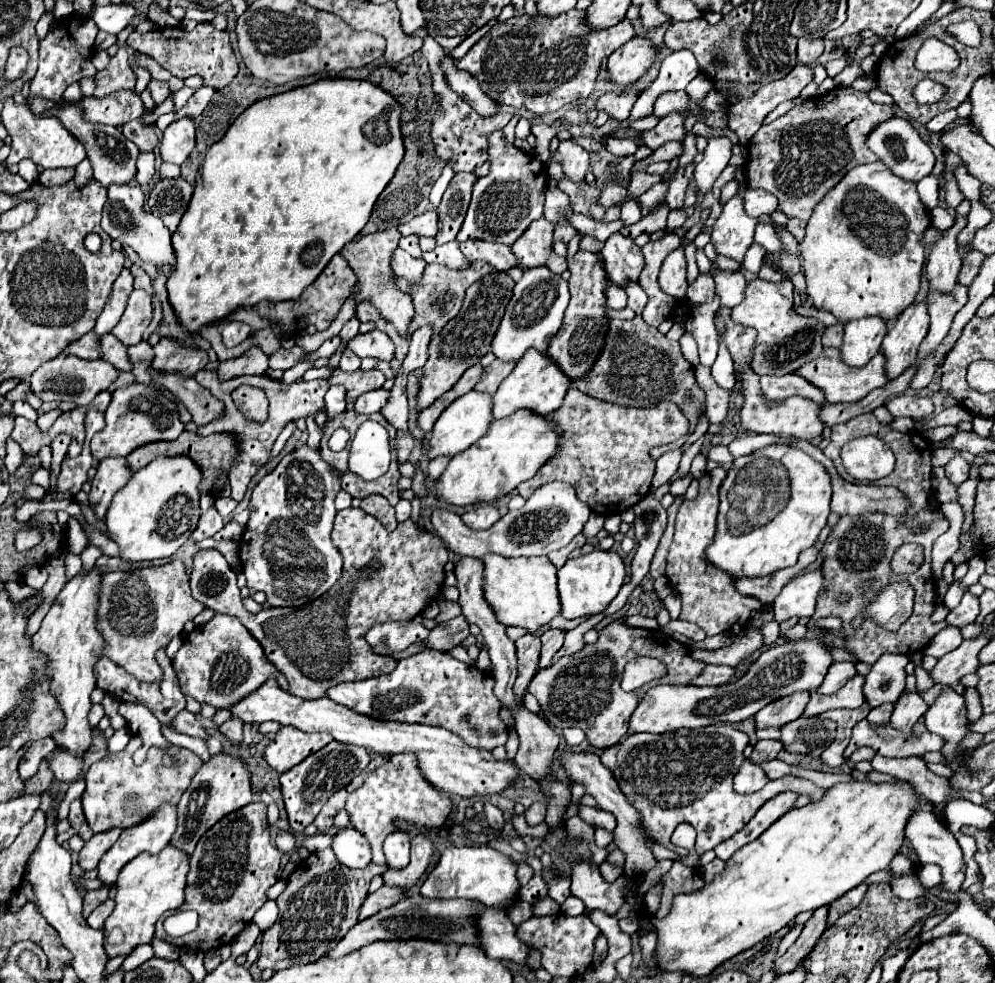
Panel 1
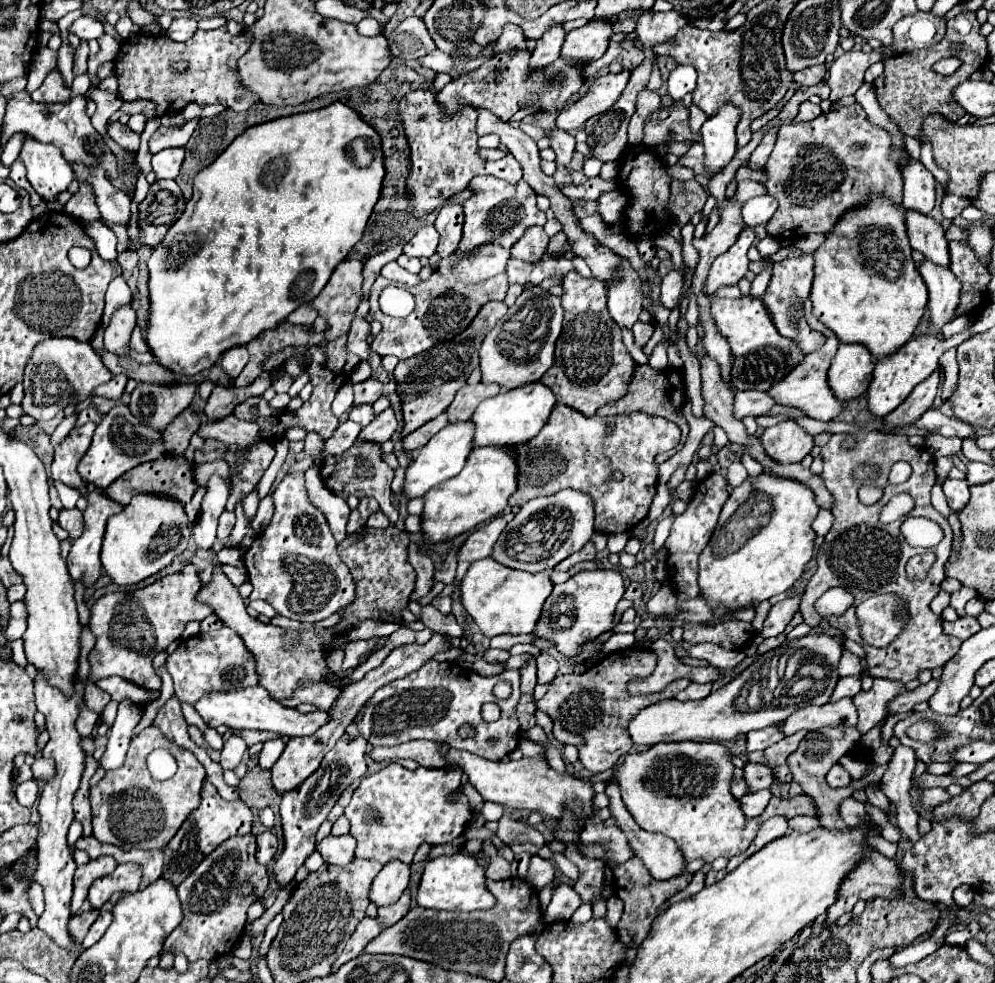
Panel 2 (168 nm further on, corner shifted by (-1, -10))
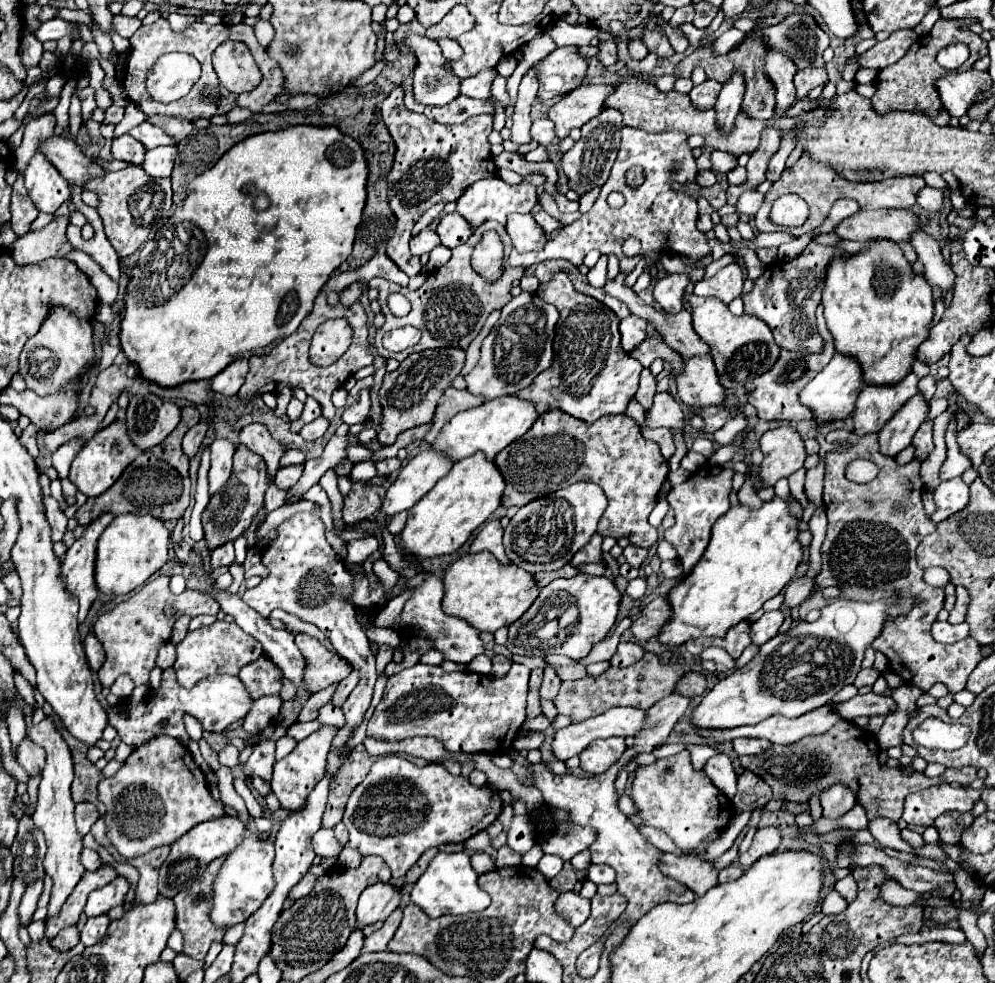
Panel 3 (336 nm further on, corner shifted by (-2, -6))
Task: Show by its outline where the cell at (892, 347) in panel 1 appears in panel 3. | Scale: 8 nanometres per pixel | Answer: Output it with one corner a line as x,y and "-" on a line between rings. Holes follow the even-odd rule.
908,373
894,385
866,385
856,401
854,431
866,435
880,431
884,423
918,391
918,375

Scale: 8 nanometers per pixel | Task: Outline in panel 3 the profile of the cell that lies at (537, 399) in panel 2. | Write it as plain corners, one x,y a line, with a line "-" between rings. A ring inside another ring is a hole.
518,395
496,397
492,401
486,401
478,407
472,407
468,411
458,413
456,417
452,417
432,447
448,453
448,457
454,461
470,457
476,451
484,451
488,459
494,459
496,453
500,453
506,445
520,439
532,427
532,423
536,419
538,419
538,411
532,405
532,401
520,399

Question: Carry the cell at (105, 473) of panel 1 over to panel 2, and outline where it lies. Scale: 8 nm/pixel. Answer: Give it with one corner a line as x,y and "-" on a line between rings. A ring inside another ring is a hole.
95,489
89,493
89,505
83,511
83,533
79,539
73,541
67,565
73,581
81,581
87,587
91,587
101,577
101,541
105,533
105,523
111,515
117,515
123,507
109,497
103,495
103,491

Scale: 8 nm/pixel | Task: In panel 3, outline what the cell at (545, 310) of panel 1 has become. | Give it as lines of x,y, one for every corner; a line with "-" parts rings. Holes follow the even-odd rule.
526,291
504,305
498,323
482,343
482,357
478,365
472,373
466,375
468,391
482,395
488,401
502,395
514,395
520,389
528,387
538,373
552,365
552,341
558,317
560,311
556,307

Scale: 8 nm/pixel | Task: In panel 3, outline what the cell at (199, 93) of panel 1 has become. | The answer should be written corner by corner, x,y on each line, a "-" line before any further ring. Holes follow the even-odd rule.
144,121
136,129
132,129
130,135
134,135
134,139
138,139
146,149
154,149
154,147
160,147
160,145
176,145
174,137
170,137
158,125
152,125
148,121

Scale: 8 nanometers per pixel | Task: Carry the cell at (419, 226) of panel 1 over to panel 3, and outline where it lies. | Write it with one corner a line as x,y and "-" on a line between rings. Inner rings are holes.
430,227
422,229
416,237
410,239
410,251
412,251
414,255
430,253
436,245
440,245
440,237
438,237
438,233
436,233
434,229
430,229

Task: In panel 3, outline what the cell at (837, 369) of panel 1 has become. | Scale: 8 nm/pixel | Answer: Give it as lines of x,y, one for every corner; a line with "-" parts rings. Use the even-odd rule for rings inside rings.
820,305
816,309
816,319
818,319
818,329
820,329
820,333
824,337
824,351
820,351
820,353
792,353
792,351
782,349
780,359
776,361
776,365
772,367
772,371
768,371
768,373
760,375
758,379
752,379
752,383
748,383
748,387
746,387
746,401
756,407
760,419
764,419
764,421
772,421
772,419
800,421
800,419
812,419
814,417
814,413
806,405
800,403
800,391
828,363
828,359
830,359
830,347
834,351
834,339
832,339
828,327
826,327
826,321
824,321

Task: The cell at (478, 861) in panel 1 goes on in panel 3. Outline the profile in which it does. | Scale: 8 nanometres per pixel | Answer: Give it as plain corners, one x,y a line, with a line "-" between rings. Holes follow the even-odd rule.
464,851
458,853
438,853
422,877
412,887
412,903
416,903
426,915
462,915
470,911
482,911
490,905
490,895
478,887
478,873
470,865
470,855

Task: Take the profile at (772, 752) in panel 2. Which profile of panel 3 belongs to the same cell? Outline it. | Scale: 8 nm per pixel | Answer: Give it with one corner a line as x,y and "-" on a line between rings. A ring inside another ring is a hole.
840,721
836,727
822,735
808,735
790,745
772,745
768,751
760,755
740,757
744,769
760,775
774,791
776,799
806,803
810,795
820,789
824,791
832,783
844,783
856,791
856,801
866,809
868,819
882,815
892,821
898,821
902,815
904,797
916,789
924,789
938,783
958,783
972,785
976,779
976,767
966,769
946,769
938,779
928,779
920,771
904,773
902,767
880,765
878,761
878,743
874,735
868,735
866,729
856,727
852,721

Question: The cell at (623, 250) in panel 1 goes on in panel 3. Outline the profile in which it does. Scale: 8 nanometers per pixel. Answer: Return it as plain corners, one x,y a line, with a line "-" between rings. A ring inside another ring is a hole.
628,315
620,321
620,335
624,351
630,351
646,337
646,321
636,315

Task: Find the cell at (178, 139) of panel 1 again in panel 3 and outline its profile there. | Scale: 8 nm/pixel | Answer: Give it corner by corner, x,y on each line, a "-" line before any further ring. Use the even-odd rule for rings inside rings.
176,145
150,149
150,151
146,151
146,159
142,163
142,169
154,179
170,177
172,175
172,167
176,163
176,155
178,155

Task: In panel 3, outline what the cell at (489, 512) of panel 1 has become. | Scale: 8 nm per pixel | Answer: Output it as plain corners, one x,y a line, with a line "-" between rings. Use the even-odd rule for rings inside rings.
498,519
484,523
480,533
474,537
470,543
468,553
480,553
480,551
490,551
500,563
510,563
508,557
504,555
504,545
502,545
502,525

